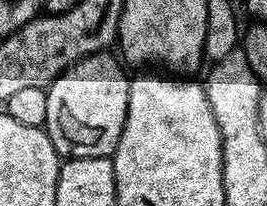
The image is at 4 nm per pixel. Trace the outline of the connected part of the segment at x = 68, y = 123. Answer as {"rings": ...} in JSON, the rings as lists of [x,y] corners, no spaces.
{"rings":[[[110,52],[95,53],[84,57],[76,65],[66,69],[62,75],[46,86],[49,99],[46,130],[51,137],[53,147],[64,158],[68,157],[111,157],[117,143],[121,139],[121,131],[125,127],[125,115],[129,103],[129,87],[131,77],[128,70],[121,64],[118,56],[110,57]]]}

